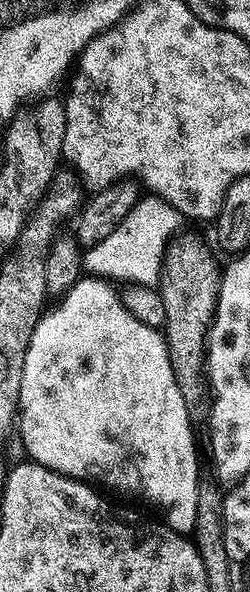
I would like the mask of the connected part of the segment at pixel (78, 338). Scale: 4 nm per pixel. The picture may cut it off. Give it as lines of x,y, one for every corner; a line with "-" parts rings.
81,277
68,292
62,295
58,307
46,310
35,325
35,333
27,345
27,357
23,361
23,385
19,389
19,442
24,447
24,454
30,460
69,479
88,481
106,492
118,491
129,499
138,499
141,503
150,503
156,514
175,533
186,537
192,536
195,529
195,501
197,500
197,443
193,440
194,420
183,401
183,393
179,393
179,385
175,381
175,373
171,369
169,347
165,343
164,334
158,328
145,325
137,320
122,303
122,296
113,292
114,284
100,277

